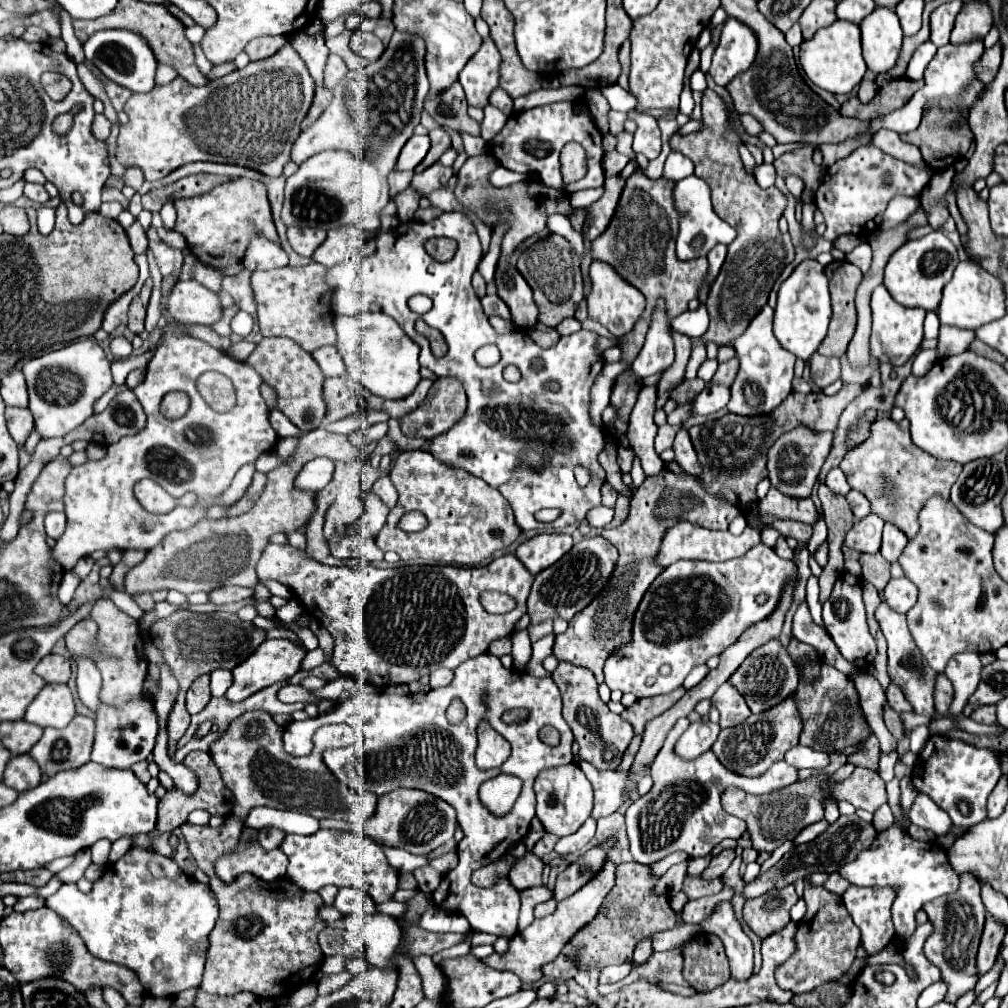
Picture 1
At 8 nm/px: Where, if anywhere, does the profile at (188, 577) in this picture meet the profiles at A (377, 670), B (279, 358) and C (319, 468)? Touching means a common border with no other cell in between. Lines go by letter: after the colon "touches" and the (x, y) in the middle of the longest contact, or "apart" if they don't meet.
A: touches (257, 563)
B: touches (313, 429)
C: touches (302, 468)

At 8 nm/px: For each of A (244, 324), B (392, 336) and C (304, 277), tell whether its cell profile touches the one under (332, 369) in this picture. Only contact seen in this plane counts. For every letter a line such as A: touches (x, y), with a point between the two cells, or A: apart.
A: apart
B: touches (340, 355)
C: touches (323, 346)

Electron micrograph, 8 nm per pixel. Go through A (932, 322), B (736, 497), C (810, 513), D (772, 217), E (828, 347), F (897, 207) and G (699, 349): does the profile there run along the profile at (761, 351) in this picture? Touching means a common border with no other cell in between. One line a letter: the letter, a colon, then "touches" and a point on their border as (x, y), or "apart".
A: apart
B: touches (761, 413)
C: apart
D: touches (749, 323)
E: apart
F: apart
G: apart

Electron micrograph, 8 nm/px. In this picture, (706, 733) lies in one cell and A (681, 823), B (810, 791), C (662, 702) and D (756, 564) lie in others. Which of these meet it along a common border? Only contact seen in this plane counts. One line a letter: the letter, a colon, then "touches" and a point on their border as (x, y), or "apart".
A: touches (685, 759)
B: apart
C: apart
D: apart

